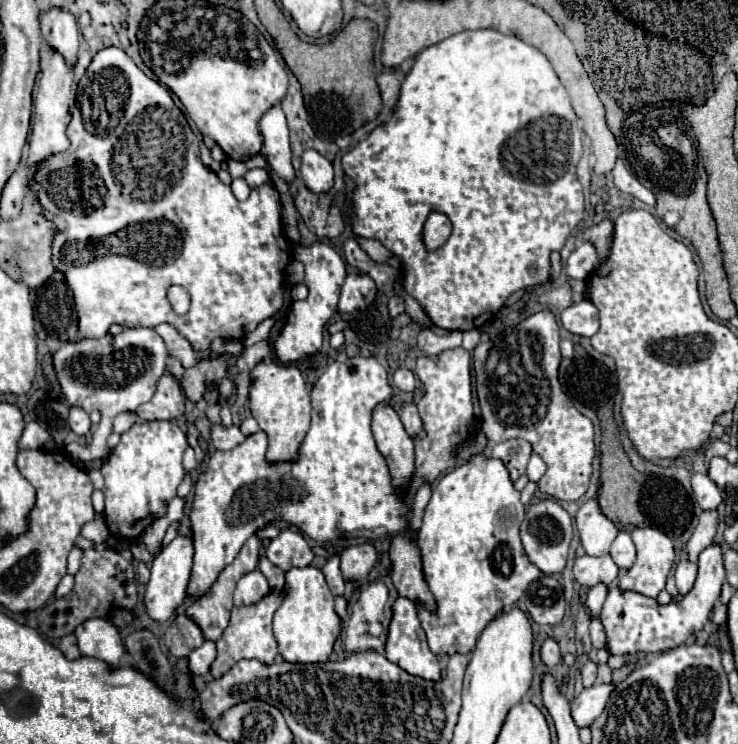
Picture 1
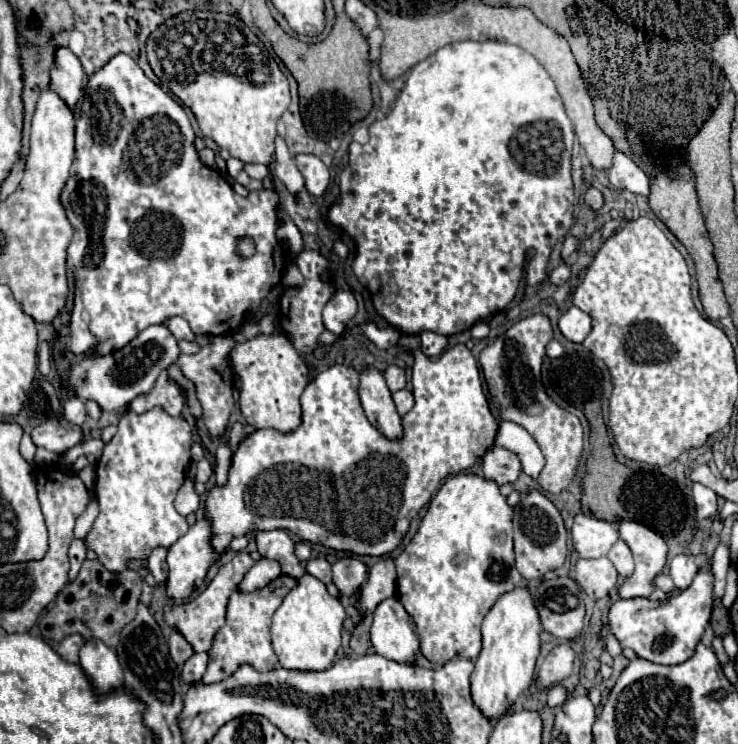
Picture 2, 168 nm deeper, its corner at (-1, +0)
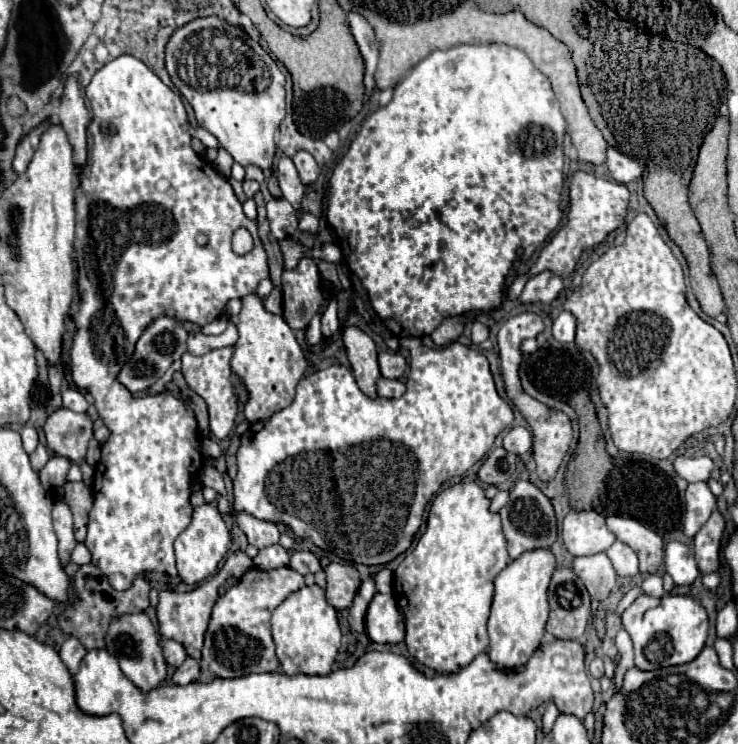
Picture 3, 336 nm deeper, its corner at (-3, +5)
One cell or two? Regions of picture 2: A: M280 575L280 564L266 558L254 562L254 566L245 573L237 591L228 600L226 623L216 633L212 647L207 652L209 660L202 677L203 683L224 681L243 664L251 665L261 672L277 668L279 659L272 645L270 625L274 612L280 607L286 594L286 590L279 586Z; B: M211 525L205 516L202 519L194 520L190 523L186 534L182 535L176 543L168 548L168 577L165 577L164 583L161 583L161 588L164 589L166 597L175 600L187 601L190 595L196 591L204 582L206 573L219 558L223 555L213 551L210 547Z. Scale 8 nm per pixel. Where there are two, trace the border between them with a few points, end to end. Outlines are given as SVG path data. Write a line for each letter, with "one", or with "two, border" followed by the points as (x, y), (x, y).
A: two, border (277, 578), (262, 588), (247, 593), (240, 590), (237, 591)
B: one

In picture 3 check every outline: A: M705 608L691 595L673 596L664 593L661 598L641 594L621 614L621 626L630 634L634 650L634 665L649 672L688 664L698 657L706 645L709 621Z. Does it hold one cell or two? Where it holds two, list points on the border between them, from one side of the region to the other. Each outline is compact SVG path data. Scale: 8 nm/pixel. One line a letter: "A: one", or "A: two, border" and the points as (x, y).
A: one

